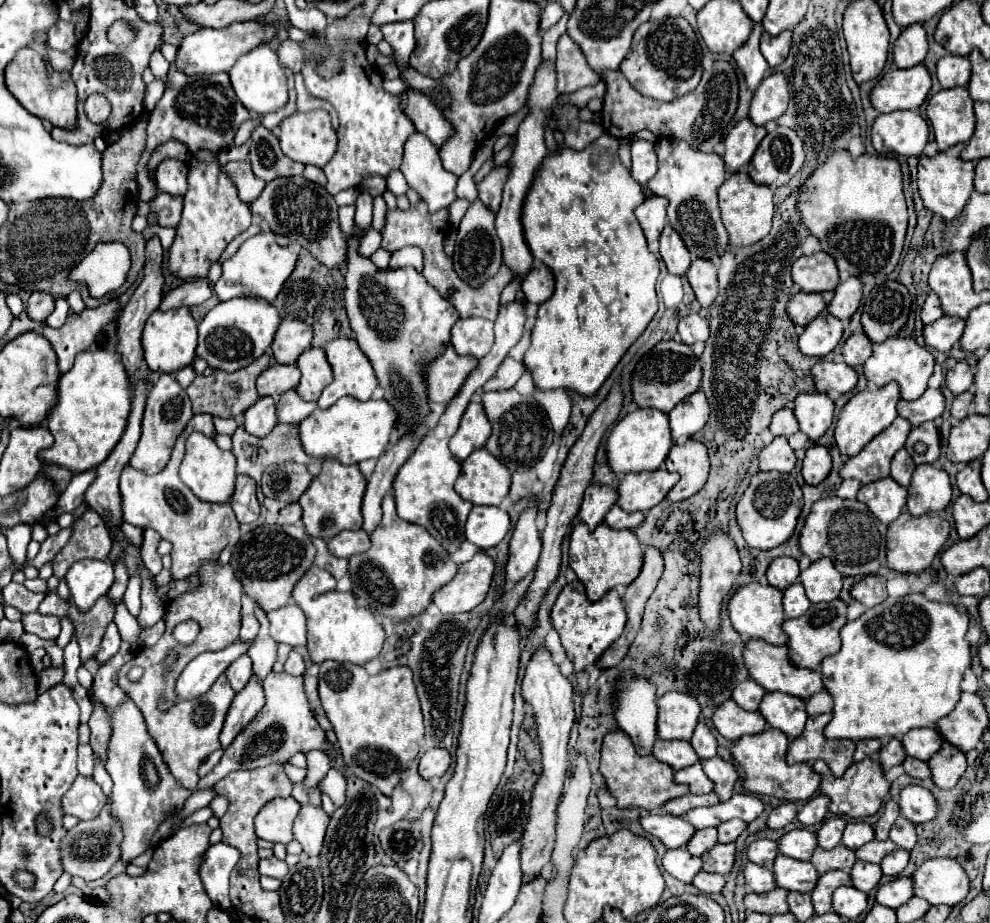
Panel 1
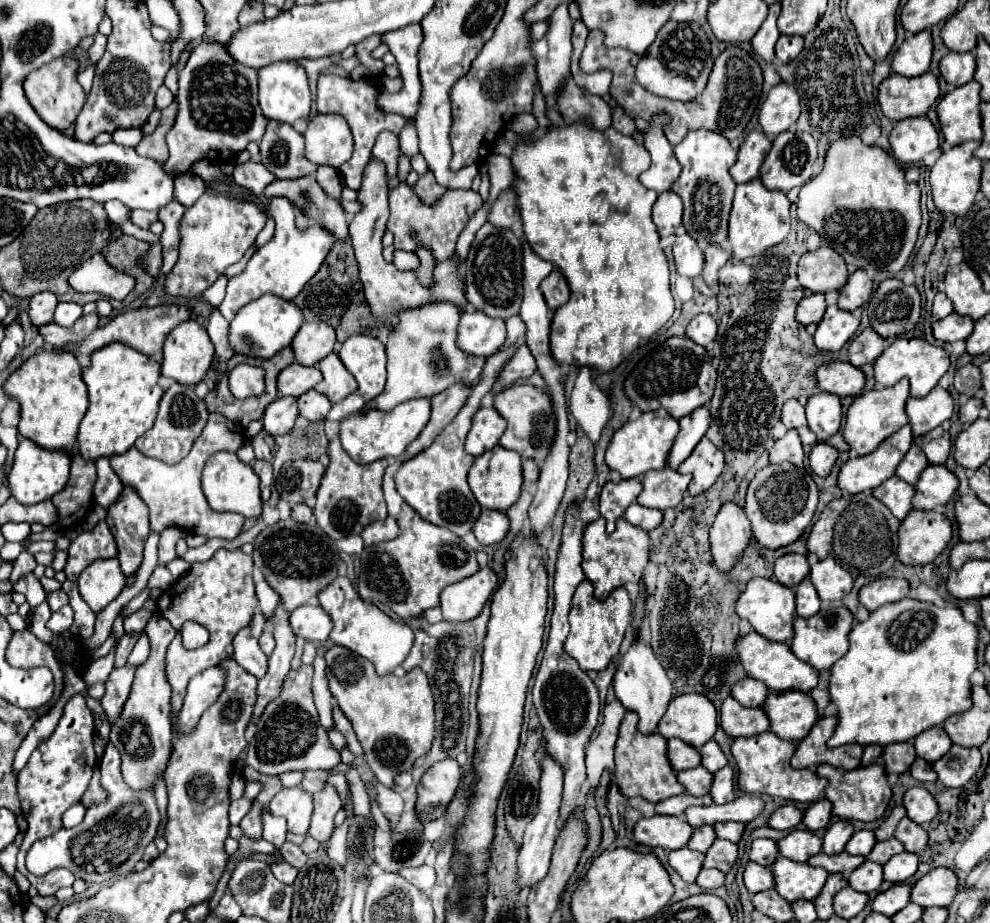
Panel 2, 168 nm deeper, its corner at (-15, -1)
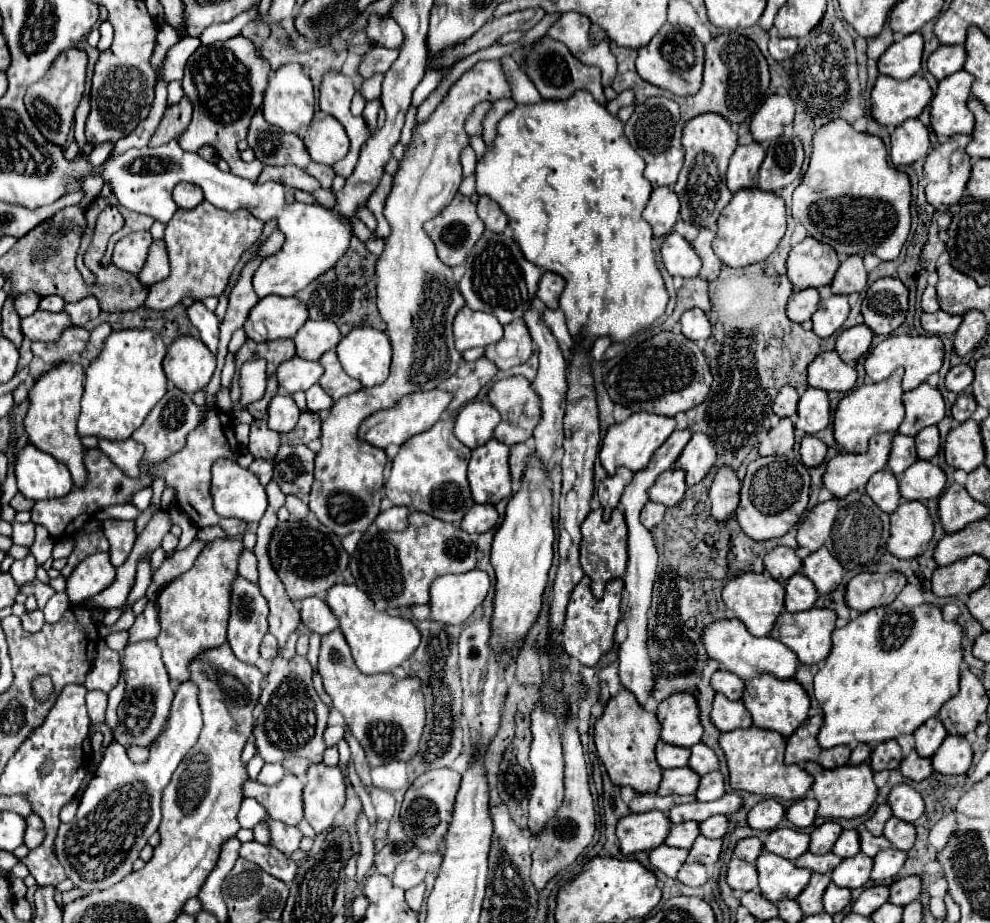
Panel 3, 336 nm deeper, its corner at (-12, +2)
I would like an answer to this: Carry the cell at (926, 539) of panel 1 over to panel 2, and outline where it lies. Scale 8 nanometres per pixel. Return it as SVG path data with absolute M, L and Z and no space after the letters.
M911 510L899 526L897 558L903 564L929 564L949 544L953 528L943 512Z

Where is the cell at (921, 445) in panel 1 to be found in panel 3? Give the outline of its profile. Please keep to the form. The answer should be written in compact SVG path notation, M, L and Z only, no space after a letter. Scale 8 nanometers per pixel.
M924 427L918 435L916 435L916 451L920 459L932 459L938 455L940 451L940 435L938 435L938 427Z

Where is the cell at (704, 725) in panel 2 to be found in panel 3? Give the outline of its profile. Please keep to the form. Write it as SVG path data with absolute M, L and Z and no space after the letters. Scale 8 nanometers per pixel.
M674 693L658 703L658 721L662 725L660 739L678 747L692 747L700 743L704 727L700 723L700 709L696 697L690 693Z

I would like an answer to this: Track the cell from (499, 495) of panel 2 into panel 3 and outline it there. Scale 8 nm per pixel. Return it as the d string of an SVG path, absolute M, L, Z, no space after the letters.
M490 439L486 445L472 451L468 481L476 503L496 505L504 497L512 495L508 453L510 449L496 439Z

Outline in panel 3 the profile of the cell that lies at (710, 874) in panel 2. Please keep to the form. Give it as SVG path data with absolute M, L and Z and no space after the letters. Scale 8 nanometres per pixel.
M684 863L682 869L678 871L678 881L682 881L688 887L700 887L708 881L708 877L710 875L708 875L706 867L700 865L700 863L692 863L692 865Z

